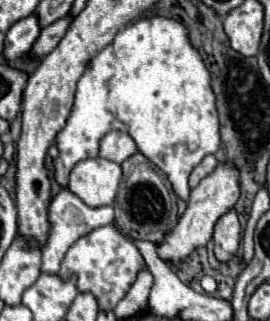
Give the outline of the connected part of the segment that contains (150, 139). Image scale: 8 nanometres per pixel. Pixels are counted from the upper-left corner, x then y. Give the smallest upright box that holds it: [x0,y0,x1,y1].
[54,17,220,201]

